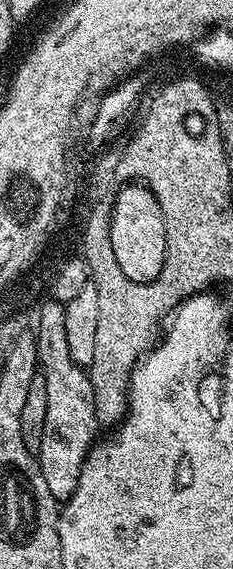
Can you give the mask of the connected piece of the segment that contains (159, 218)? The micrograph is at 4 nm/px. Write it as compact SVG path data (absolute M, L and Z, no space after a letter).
M129 184L119 191L110 217L110 235L116 264L120 264L120 272L124 272L128 280L151 282L160 276L160 264L164 264L166 252L156 250L156 246L166 246L164 216L156 196L149 188L141 184Z

